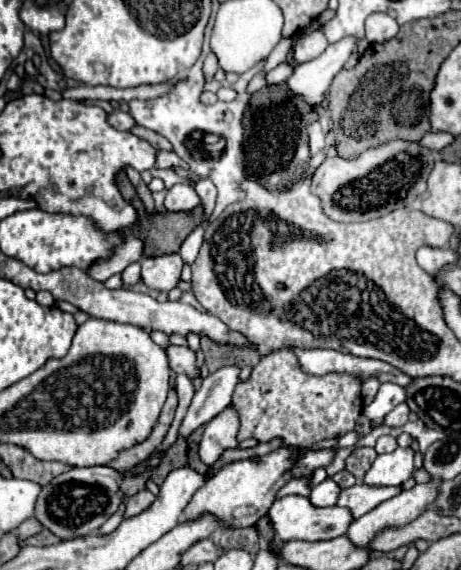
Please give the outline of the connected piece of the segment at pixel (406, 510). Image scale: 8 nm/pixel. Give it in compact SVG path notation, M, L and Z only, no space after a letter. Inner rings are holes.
M429 479L427 483L417 483L415 487L401 491L401 495L381 503L379 507L353 521L347 531L347 537L357 547L365 547L379 531L387 527L407 525L435 503L439 485L439 479Z

